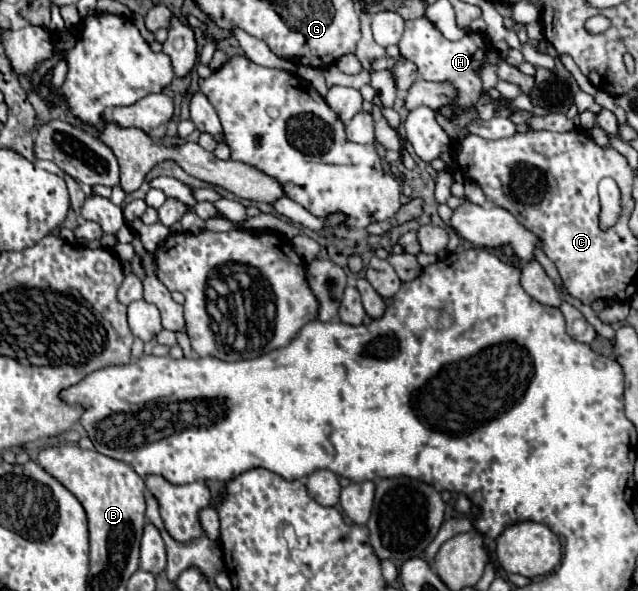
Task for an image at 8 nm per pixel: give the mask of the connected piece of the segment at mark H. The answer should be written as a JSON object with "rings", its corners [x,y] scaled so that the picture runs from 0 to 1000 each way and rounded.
{"rings":[[[657,29],[647,36],[635,36],[635,56],[625,69],[625,86],[629,86],[629,96],[635,96],[654,110],[657,130],[663,130],[669,137],[707,140],[716,151],[716,161],[707,168],[707,174],[685,184],[685,191],[691,191],[697,201],[707,205],[716,198],[716,184],[735,188],[748,174],[748,168],[757,154],[754,151],[754,120],[763,107],[763,90],[766,90],[766,76],[757,66],[757,59],[741,59],[738,52],[732,52],[726,66],[704,69],[691,59],[691,52],[669,29]]]}

